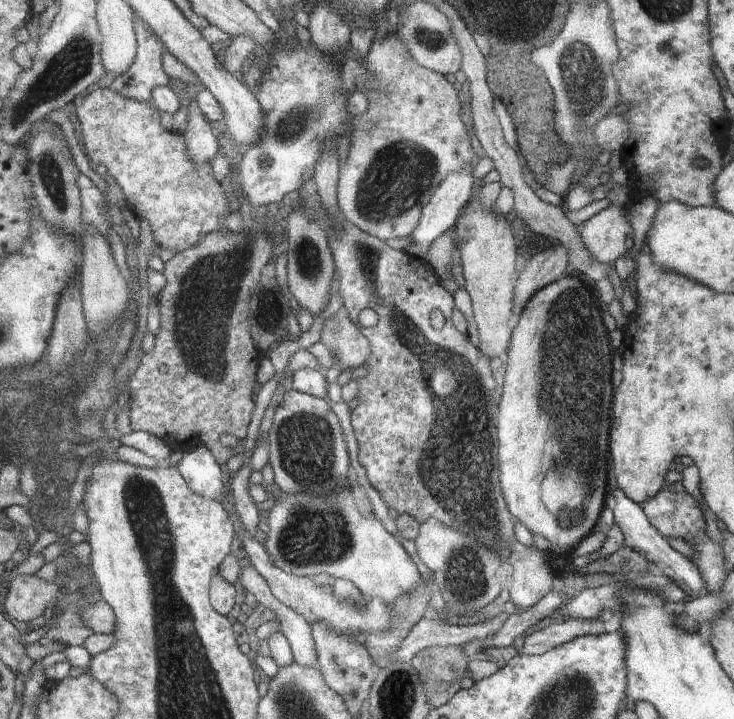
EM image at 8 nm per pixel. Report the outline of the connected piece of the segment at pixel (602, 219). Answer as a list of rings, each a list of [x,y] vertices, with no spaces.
[[[610,205],[605,210],[598,212],[596,216],[592,216],[590,220],[583,222],[580,228],[581,238],[591,258],[596,262],[608,264],[616,261],[619,256],[626,255],[626,237],[632,233],[631,225],[626,217],[628,207],[629,205],[624,208]]]

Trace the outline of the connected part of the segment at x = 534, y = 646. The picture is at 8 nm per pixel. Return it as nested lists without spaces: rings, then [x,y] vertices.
[[[554,619],[548,628],[532,632],[526,637],[523,646],[517,650],[521,655],[542,655],[555,647],[564,645],[575,637],[583,635],[600,635],[605,632],[605,624],[599,619],[582,621],[571,619],[568,621]]]

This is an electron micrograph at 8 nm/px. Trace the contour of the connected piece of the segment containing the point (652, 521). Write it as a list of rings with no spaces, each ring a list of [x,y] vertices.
[[[661,489],[653,498],[639,504],[649,524],[666,539],[692,541],[705,532],[704,510],[686,490]]]

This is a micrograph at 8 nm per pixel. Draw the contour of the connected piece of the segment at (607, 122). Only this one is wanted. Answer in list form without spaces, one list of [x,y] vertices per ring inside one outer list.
[[[607,115],[593,129],[595,144],[602,150],[612,153],[625,144],[630,137],[627,123],[619,115]]]

